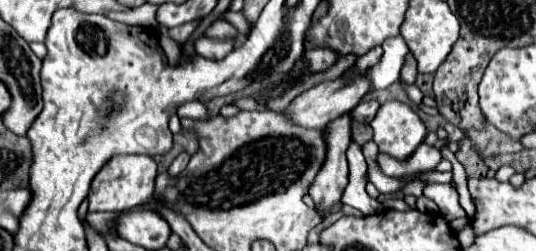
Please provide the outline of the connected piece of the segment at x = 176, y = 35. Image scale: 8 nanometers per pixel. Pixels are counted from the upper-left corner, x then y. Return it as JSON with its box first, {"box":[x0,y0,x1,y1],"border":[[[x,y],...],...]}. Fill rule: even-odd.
{"box":[169,19,202,44],"border":[[[198,19],[196,21],[192,21],[190,23],[186,23],[184,25],[181,25],[179,27],[173,28],[169,30],[170,36],[182,43],[185,44],[189,37],[194,33],[194,31],[197,29],[199,26],[200,22],[202,19]]]}

